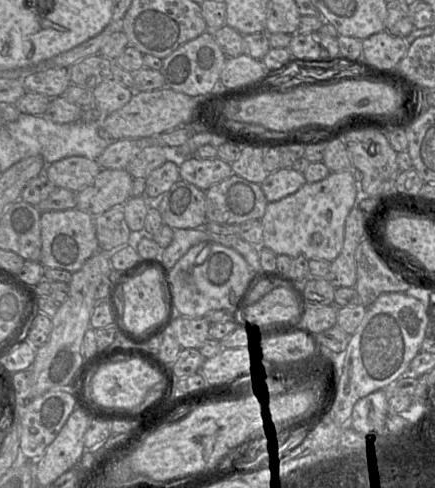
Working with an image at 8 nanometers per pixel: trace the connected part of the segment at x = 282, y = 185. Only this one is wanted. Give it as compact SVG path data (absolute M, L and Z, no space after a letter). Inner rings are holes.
M291 167L280 168L275 172L269 173L260 186L268 202L274 202L295 193L305 183L304 174Z

